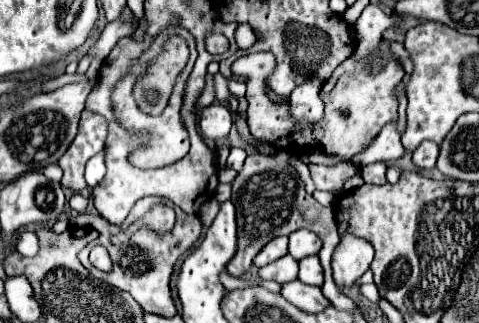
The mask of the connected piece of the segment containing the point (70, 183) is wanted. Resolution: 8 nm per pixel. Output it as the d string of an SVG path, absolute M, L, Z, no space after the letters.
M92 111L82 113L76 139L58 161L58 165L64 171L64 177L62 177L64 187L72 191L82 191L86 187L84 165L92 155L104 149L106 133L108 133L108 125L102 115L92 113Z

